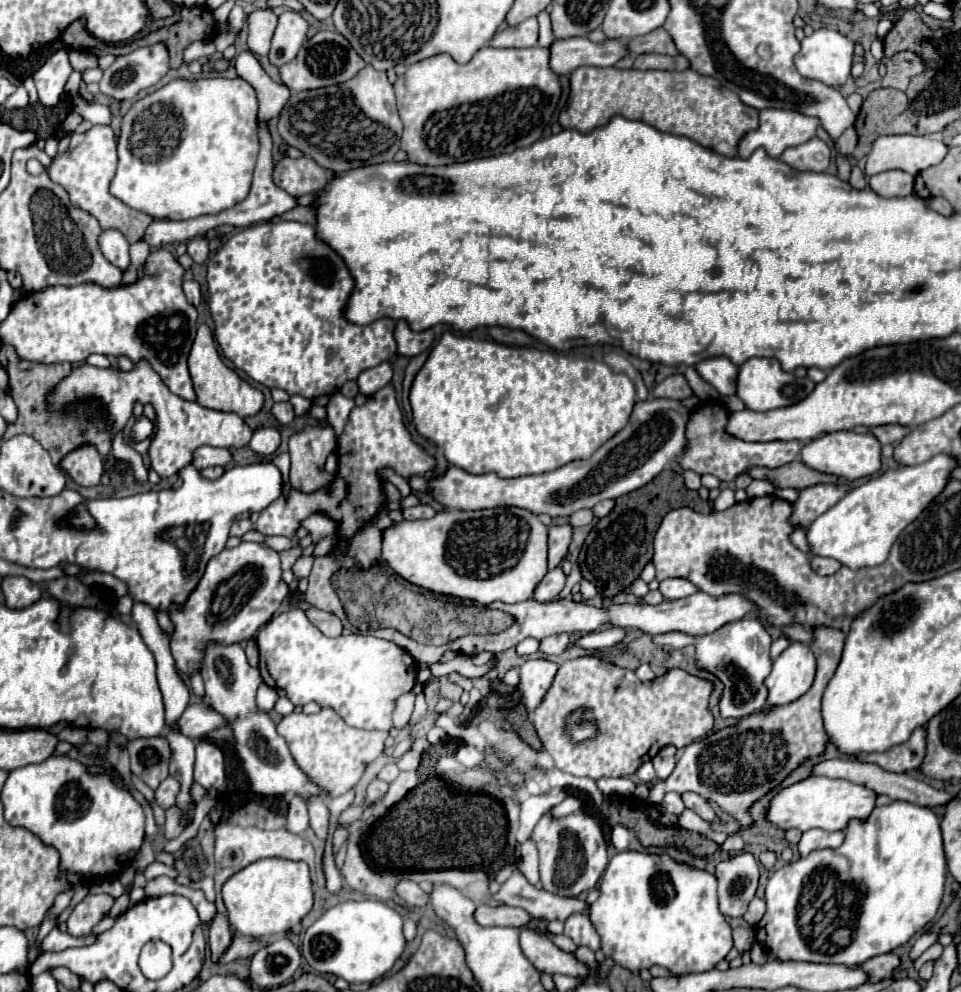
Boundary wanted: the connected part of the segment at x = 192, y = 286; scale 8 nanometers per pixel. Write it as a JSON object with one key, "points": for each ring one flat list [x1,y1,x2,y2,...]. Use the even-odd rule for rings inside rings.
{"points":[[189,280,189,282,183,284,183,290,185,290,185,296,187,296,187,302,191,302,193,306,199,306,201,304,201,288,199,288,199,282]]}

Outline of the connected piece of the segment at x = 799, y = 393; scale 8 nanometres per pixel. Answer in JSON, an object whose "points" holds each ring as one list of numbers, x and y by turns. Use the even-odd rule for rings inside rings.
{"points":[[751,358,739,368,739,376,737,376,737,396,743,400,743,404,749,410,757,410,757,412,767,412,773,408,797,404,803,398,807,398,807,394,811,394,813,388,815,388,815,382,811,382,809,378,797,378,791,372,783,372,779,362,773,358,769,360]]}

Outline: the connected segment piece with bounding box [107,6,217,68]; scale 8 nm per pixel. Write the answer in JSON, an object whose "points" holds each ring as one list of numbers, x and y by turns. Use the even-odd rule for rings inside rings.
{"points":[[197,6,197,8,183,8,181,10,181,22,161,28,157,32,151,32,149,36,135,40,131,44,119,44,107,46,107,52,113,54,129,54,141,46,153,46,157,42,163,42,169,50,171,58,171,68,181,66,181,56,183,50,197,40,213,40,217,36,217,22,213,18,213,12,207,6]]}

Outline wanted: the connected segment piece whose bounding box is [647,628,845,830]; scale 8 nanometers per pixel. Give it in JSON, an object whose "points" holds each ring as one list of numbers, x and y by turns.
{"points":[[815,628,811,650,817,658,817,676,809,692,805,692,799,700,787,706,771,706,769,712,757,712,735,726,727,726,717,730,689,746,683,748,675,772,661,780,657,778,653,788,649,788,649,802,661,804,667,792,683,794,687,790,719,804,723,812,727,812,735,822,739,822,739,830,751,828,753,818,749,816,749,808,763,798,767,792,777,788,797,766,801,766,807,758,823,756,827,744,831,742,821,718,821,698,823,690,833,678,841,654,843,654,845,634,835,628]]}

